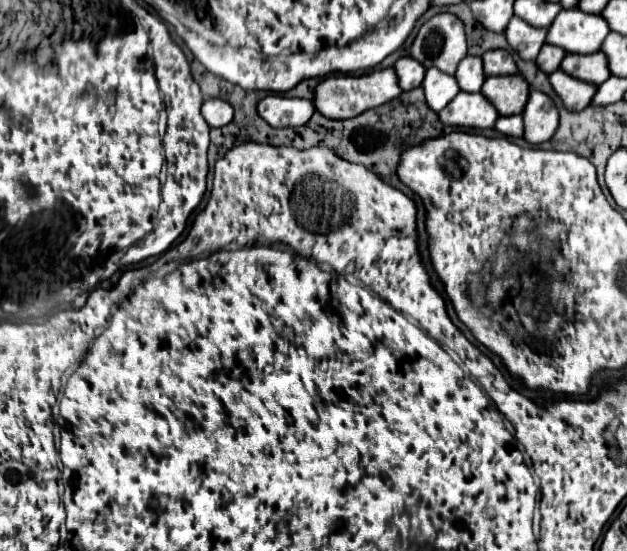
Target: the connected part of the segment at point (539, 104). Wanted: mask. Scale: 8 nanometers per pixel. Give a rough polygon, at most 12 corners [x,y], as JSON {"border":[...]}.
{"border":[[530,90],[522,118],[524,140],[542,144],[558,128],[558,110]]}

